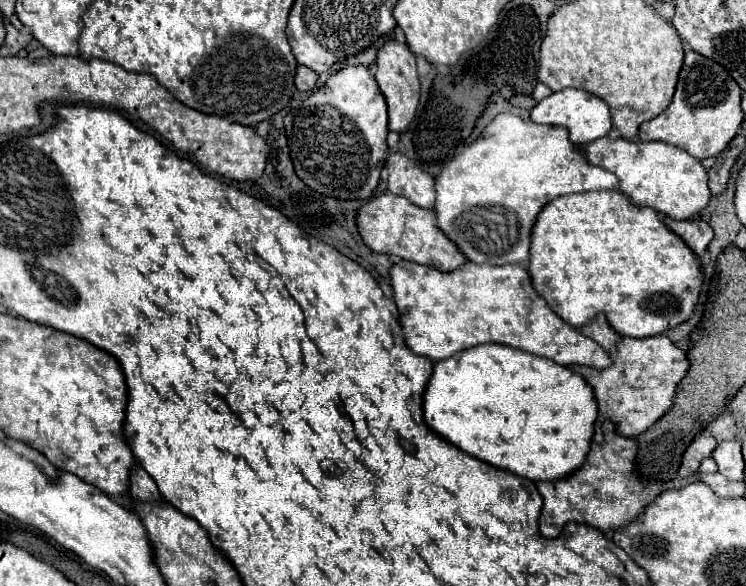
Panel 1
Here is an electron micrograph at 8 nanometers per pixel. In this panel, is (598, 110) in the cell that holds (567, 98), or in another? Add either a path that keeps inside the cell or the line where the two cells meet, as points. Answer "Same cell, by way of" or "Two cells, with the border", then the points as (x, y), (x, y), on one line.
Same cell, by way of (583, 103)

